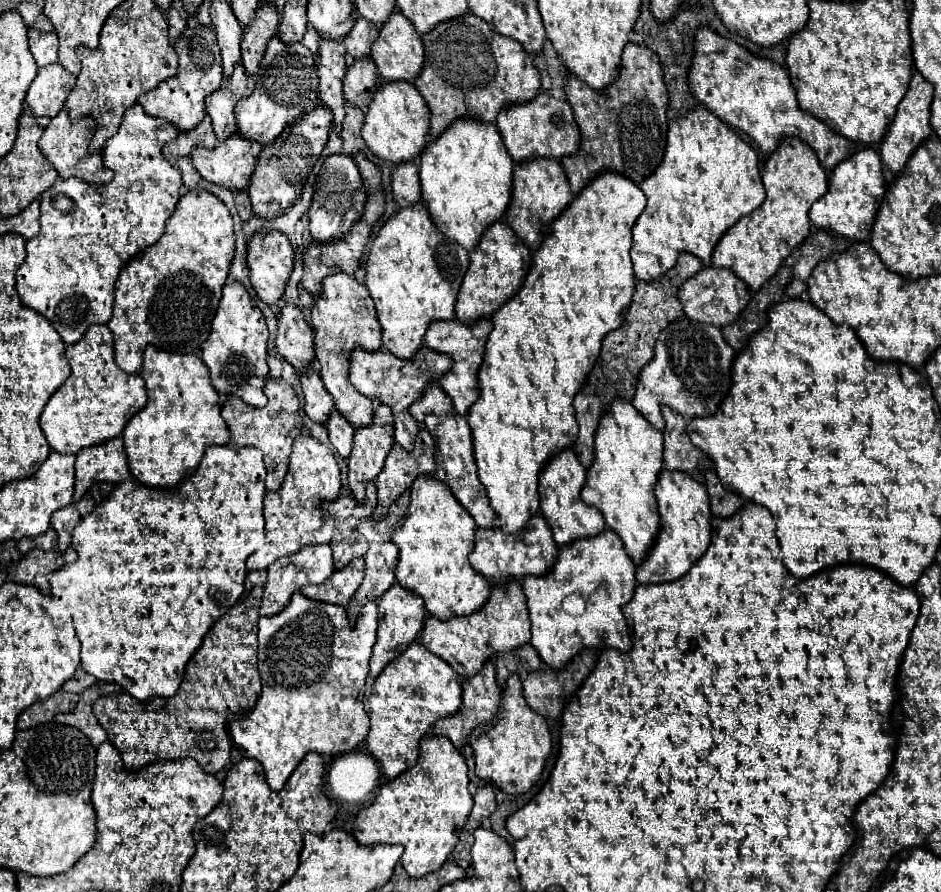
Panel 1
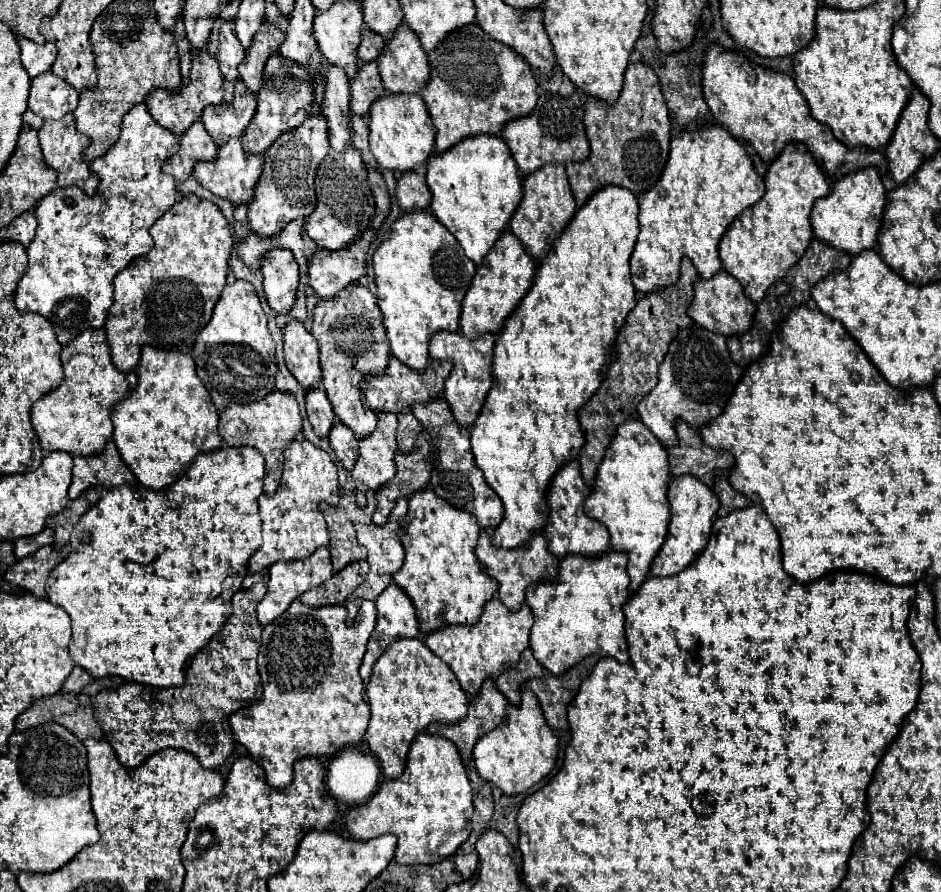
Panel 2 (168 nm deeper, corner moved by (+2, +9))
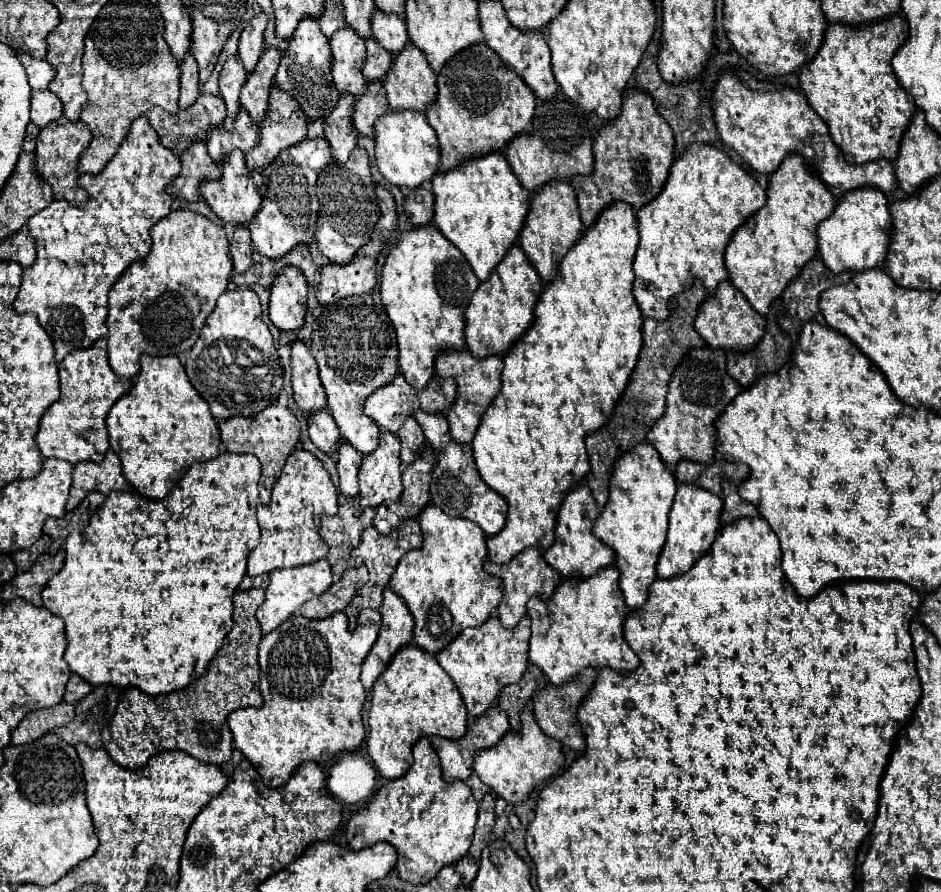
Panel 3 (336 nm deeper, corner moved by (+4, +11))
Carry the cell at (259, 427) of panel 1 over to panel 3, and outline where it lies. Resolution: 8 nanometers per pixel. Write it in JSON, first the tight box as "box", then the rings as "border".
{"box":[220,405,300,505],"border":[[[270,405],[256,417],[232,417],[228,421],[220,423],[220,439],[230,453],[252,453],[262,463],[262,477],[260,477],[260,501],[264,505],[270,503],[272,487],[278,481],[284,461],[288,455],[298,447],[300,437],[300,423],[292,415],[290,409],[280,405]]]}

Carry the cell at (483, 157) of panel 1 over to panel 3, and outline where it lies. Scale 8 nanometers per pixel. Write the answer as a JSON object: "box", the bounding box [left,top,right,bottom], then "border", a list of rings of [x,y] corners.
{"box":[432,153,530,281],"border":[[[490,153],[436,175],[432,179],[432,193],[434,225],[462,251],[476,277],[488,281],[494,267],[504,259],[504,253],[518,243],[518,235],[530,211],[530,191],[518,183],[502,153]]]}

